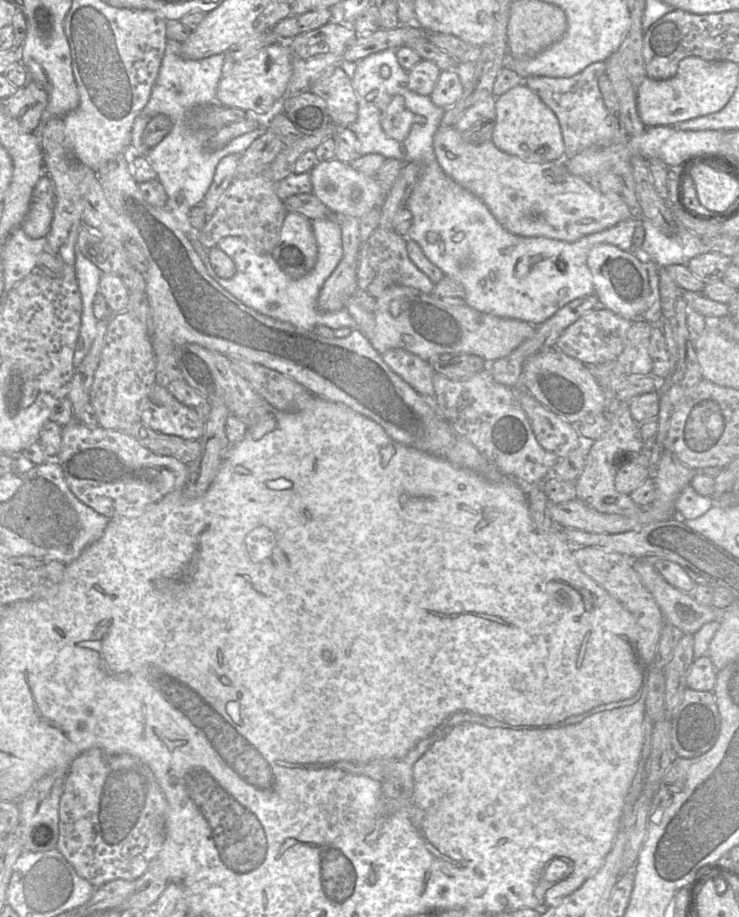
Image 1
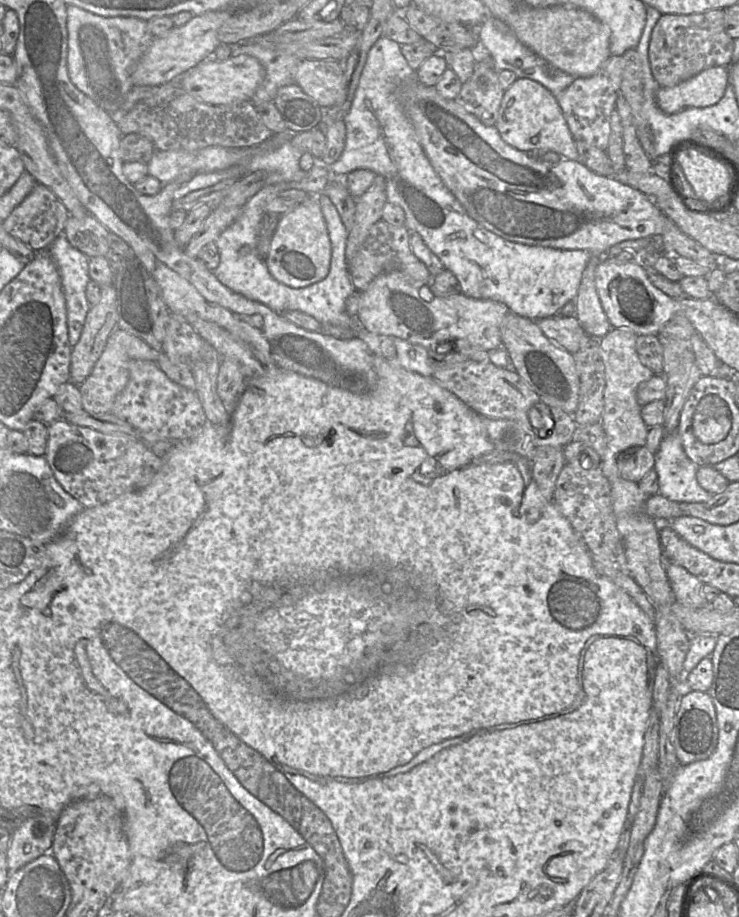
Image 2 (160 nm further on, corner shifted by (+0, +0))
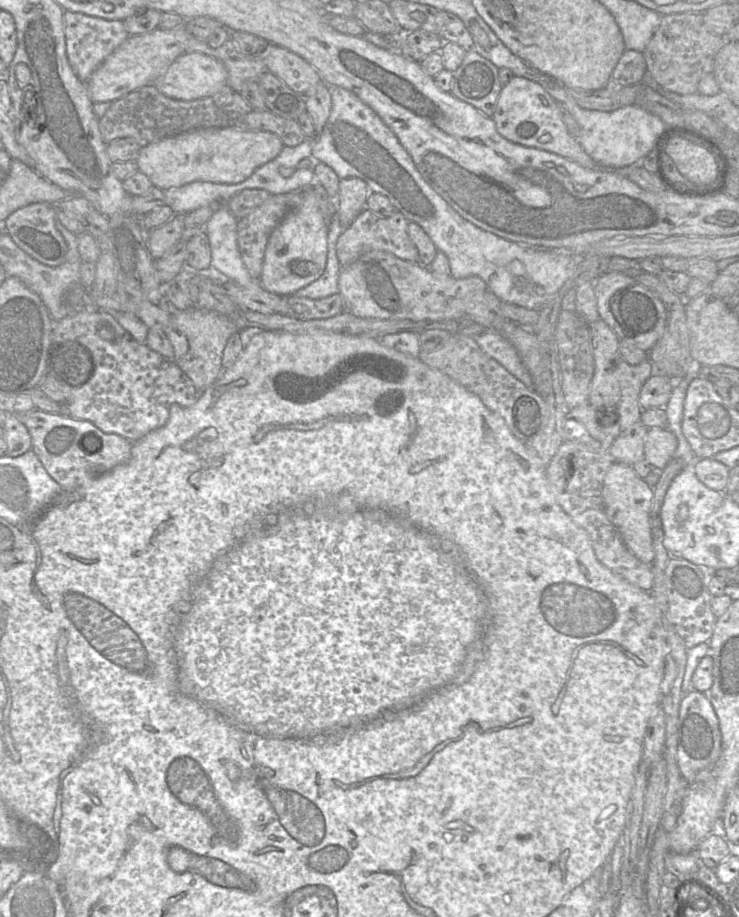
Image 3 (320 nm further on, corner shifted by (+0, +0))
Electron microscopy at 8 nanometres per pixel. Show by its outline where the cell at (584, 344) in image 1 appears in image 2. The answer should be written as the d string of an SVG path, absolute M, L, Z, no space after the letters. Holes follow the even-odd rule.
M557 314L538 320L537 325L548 339L571 354L587 346L592 339L576 317Z

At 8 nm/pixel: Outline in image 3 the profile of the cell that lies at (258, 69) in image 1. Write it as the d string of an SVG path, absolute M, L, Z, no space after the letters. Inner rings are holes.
M187 52L176 58L166 72L151 84L169 98L190 101L209 97L220 91L226 85L227 75L223 64L215 58L199 52Z

